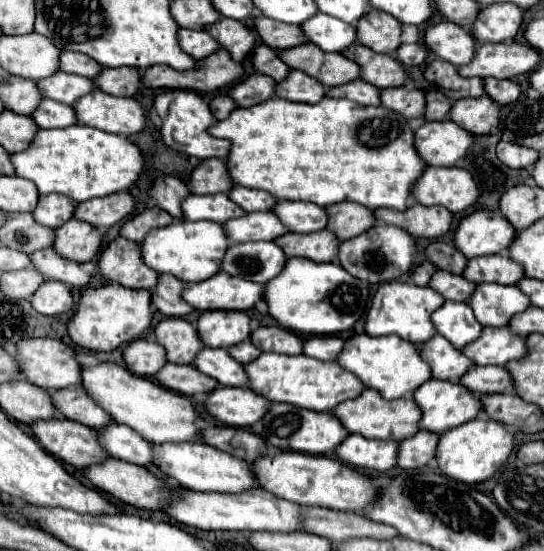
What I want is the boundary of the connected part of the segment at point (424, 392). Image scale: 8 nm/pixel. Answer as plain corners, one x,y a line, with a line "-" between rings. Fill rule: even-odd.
428,379
428,383
420,385
414,393
414,401
422,409
422,421
420,429
432,431
432,433
444,433
450,431
452,427
458,427
462,423
468,423
480,415
480,397
468,391
462,383
456,381
438,381
438,379

